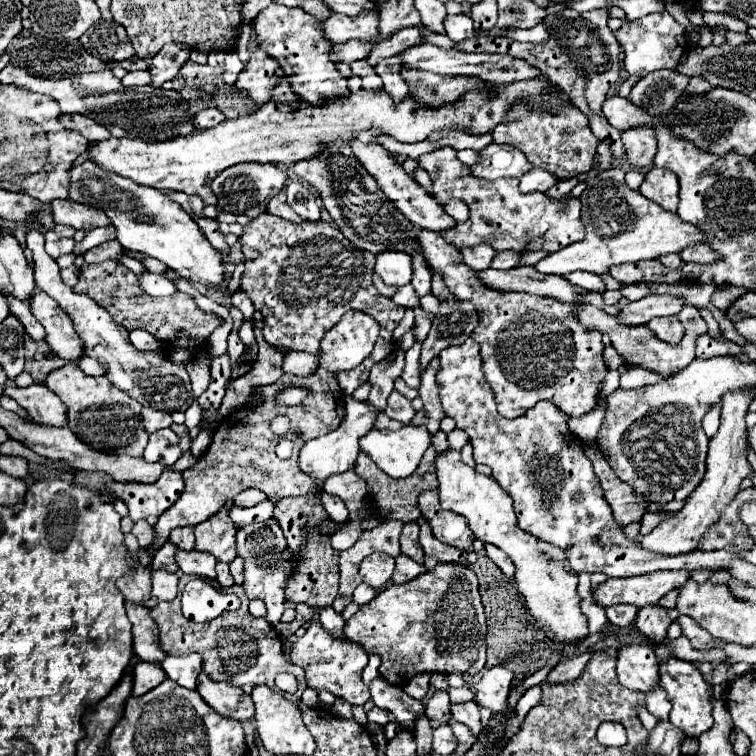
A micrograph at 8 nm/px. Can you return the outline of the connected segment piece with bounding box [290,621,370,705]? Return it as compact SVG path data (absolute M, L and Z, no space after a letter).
M312 621L306 635L294 643L290 659L306 671L308 687L314 687L316 691L330 691L352 705L364 705L370 699L370 691L362 683L362 669L368 663L366 651L348 639L332 639L332 635L326 633L318 621Z

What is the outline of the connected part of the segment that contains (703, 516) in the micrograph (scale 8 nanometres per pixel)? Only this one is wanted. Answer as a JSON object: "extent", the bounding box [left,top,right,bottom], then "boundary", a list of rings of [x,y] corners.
{"extent":[638,389,754,555],"boundary":[[[736,389],[722,395],[722,419],[718,433],[710,439],[708,457],[706,457],[706,475],[700,485],[688,495],[684,507],[678,511],[676,517],[664,519],[654,531],[642,535],[638,543],[650,551],[666,553],[666,555],[680,555],[694,551],[702,535],[718,521],[720,511],[736,497],[738,487],[744,477],[752,477],[752,467],[748,463],[748,443],[746,443],[746,413],[750,401],[754,399],[754,389]]]}

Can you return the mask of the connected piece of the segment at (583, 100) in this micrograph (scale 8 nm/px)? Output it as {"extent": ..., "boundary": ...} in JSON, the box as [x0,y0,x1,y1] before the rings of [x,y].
{"extent":[456,5,624,157],"boundary":[[[608,5],[604,9],[594,9],[588,13],[576,13],[572,9],[566,9],[558,15],[550,15],[550,19],[546,19],[546,23],[544,23],[550,31],[550,39],[544,45],[474,35],[474,37],[458,43],[456,49],[464,51],[464,53],[510,53],[528,63],[534,63],[534,67],[538,67],[546,77],[550,77],[554,83],[558,83],[572,97],[574,107],[578,107],[588,117],[592,133],[610,147],[612,155],[622,157],[624,147],[622,147],[620,131],[614,131],[614,127],[610,127],[608,119],[602,113],[602,105],[608,97],[608,91],[612,89],[612,85],[616,83],[616,79],[620,75],[620,63],[618,63],[620,45],[608,27],[608,19],[610,19],[608,9],[610,7],[612,5]]]}

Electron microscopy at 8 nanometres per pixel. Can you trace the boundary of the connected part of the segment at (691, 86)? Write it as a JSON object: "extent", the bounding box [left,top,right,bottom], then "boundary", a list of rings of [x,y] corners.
{"extent":[686,77,712,95],"boundary":[[[694,77],[694,79],[690,79],[686,91],[698,95],[698,93],[706,93],[706,91],[710,91],[710,89],[712,89],[712,85],[710,85],[706,79],[702,79],[702,77]]]}

